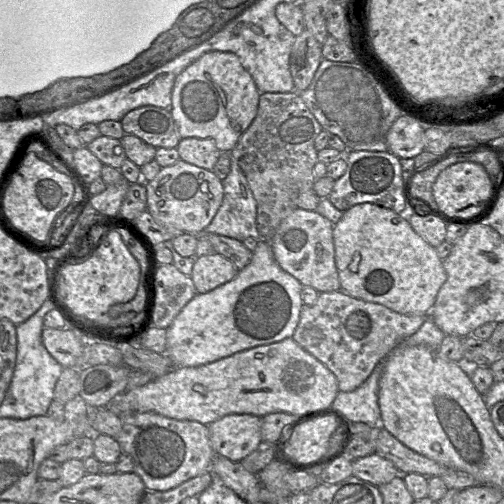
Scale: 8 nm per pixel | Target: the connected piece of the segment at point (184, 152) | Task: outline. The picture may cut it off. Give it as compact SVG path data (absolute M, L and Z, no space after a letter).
M180 138L176 149L181 160L207 170L213 170L222 153L213 141L198 138Z

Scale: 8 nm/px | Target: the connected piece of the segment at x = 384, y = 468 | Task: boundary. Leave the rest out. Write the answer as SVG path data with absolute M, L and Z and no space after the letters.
M377 453L353 459L352 467L352 476L377 487L390 482L394 477L400 474L399 470L391 461Z

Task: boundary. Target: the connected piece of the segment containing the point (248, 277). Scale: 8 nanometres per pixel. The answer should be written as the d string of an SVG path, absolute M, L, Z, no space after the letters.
M258 240L250 263L229 282L207 293L197 293L166 329L165 355L174 367L198 367L256 346L293 336L303 307L303 285L276 261L269 241Z

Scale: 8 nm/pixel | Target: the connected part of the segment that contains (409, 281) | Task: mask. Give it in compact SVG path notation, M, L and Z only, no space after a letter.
M374 203L358 204L343 212L343 216L333 227L333 240L340 291L357 299L382 304L404 315L430 313L440 288L447 280L447 273L436 248L414 231L409 220Z

